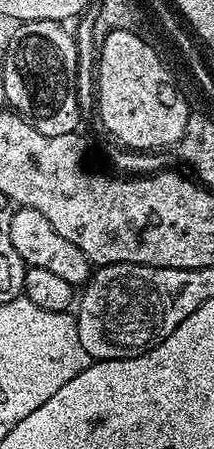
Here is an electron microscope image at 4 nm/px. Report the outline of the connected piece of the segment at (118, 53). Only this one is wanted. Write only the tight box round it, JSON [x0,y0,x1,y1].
[98,30,188,150]

